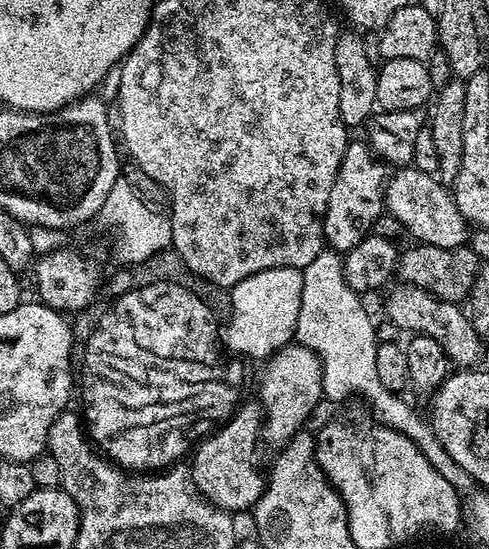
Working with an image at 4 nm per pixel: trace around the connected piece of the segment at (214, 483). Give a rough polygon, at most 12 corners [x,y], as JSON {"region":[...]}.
{"region":[[240,408],[193,453],[194,487],[231,514],[266,490],[259,409]]}

